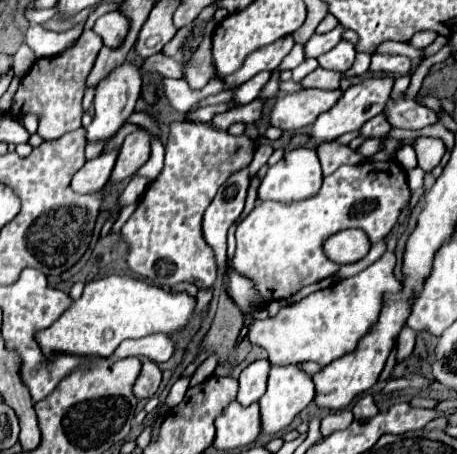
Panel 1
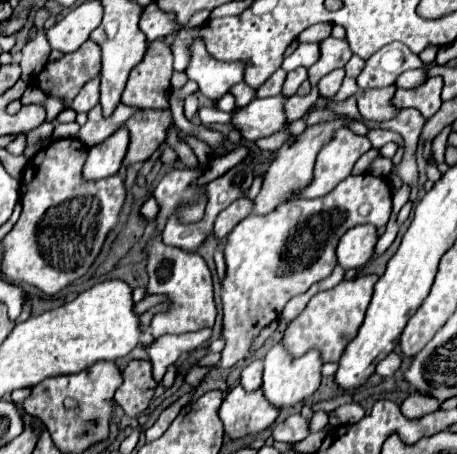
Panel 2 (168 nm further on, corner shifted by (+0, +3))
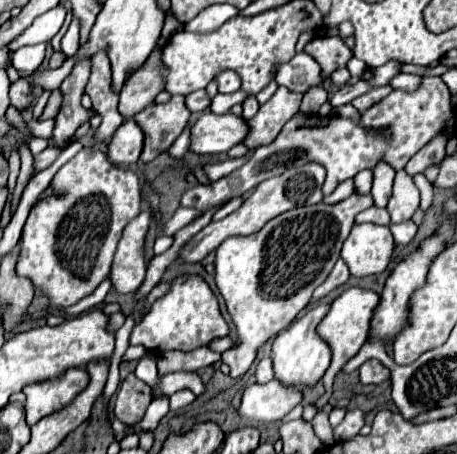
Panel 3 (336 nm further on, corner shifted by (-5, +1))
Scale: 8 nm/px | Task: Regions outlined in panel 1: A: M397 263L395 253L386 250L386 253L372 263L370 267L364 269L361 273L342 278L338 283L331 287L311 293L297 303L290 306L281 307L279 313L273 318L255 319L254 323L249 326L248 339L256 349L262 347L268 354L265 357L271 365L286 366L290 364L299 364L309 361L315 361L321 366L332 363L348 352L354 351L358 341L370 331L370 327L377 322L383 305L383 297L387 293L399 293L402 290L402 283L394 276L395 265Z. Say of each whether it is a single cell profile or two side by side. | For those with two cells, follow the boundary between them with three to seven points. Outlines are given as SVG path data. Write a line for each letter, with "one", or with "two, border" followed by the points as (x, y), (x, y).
A: one

